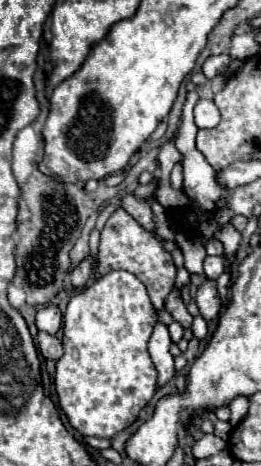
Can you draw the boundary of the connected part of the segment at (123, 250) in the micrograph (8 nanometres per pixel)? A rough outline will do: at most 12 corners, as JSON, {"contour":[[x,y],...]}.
{"contour":[[117,208],[101,230],[95,278],[135,274],[157,312],[175,264],[151,232]]}

